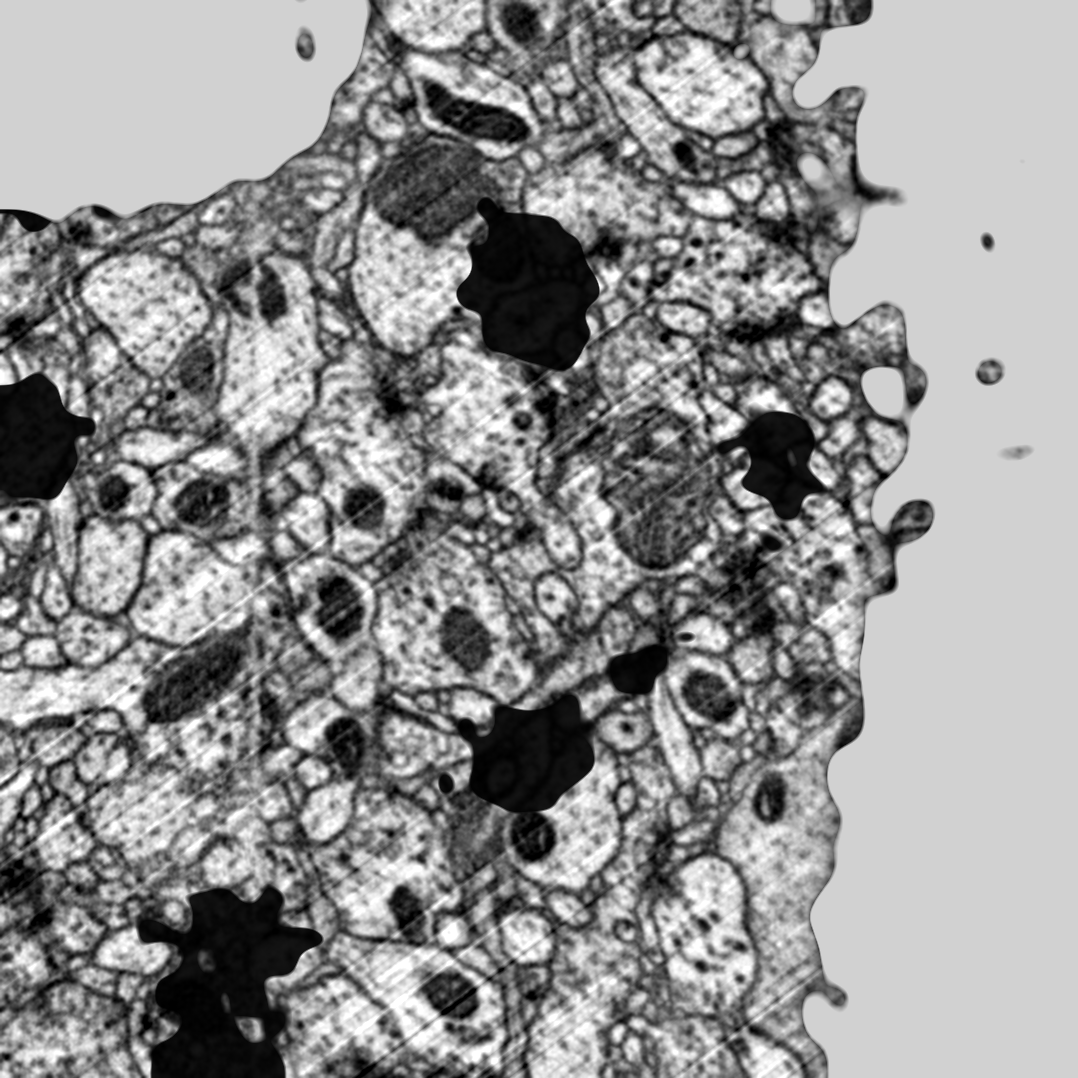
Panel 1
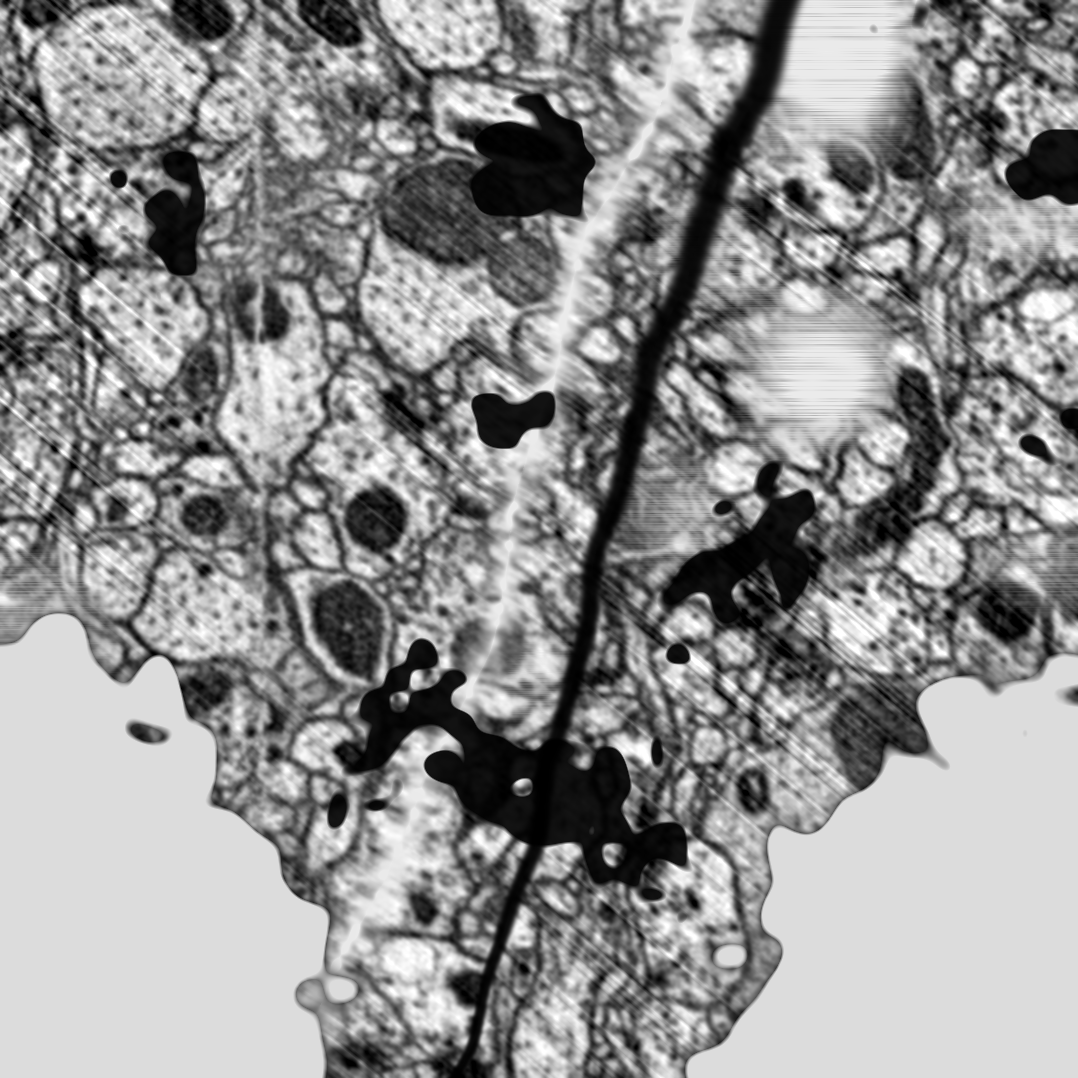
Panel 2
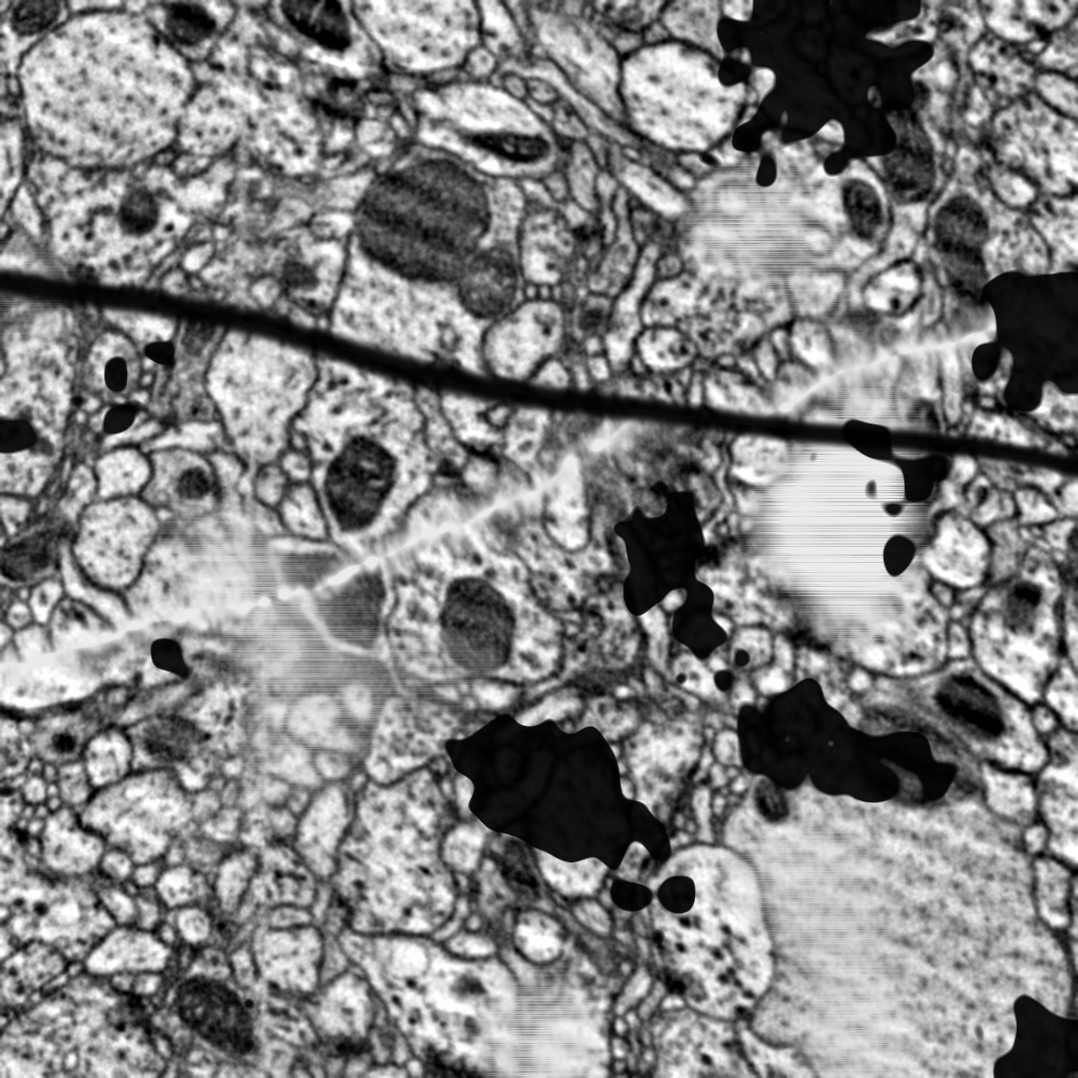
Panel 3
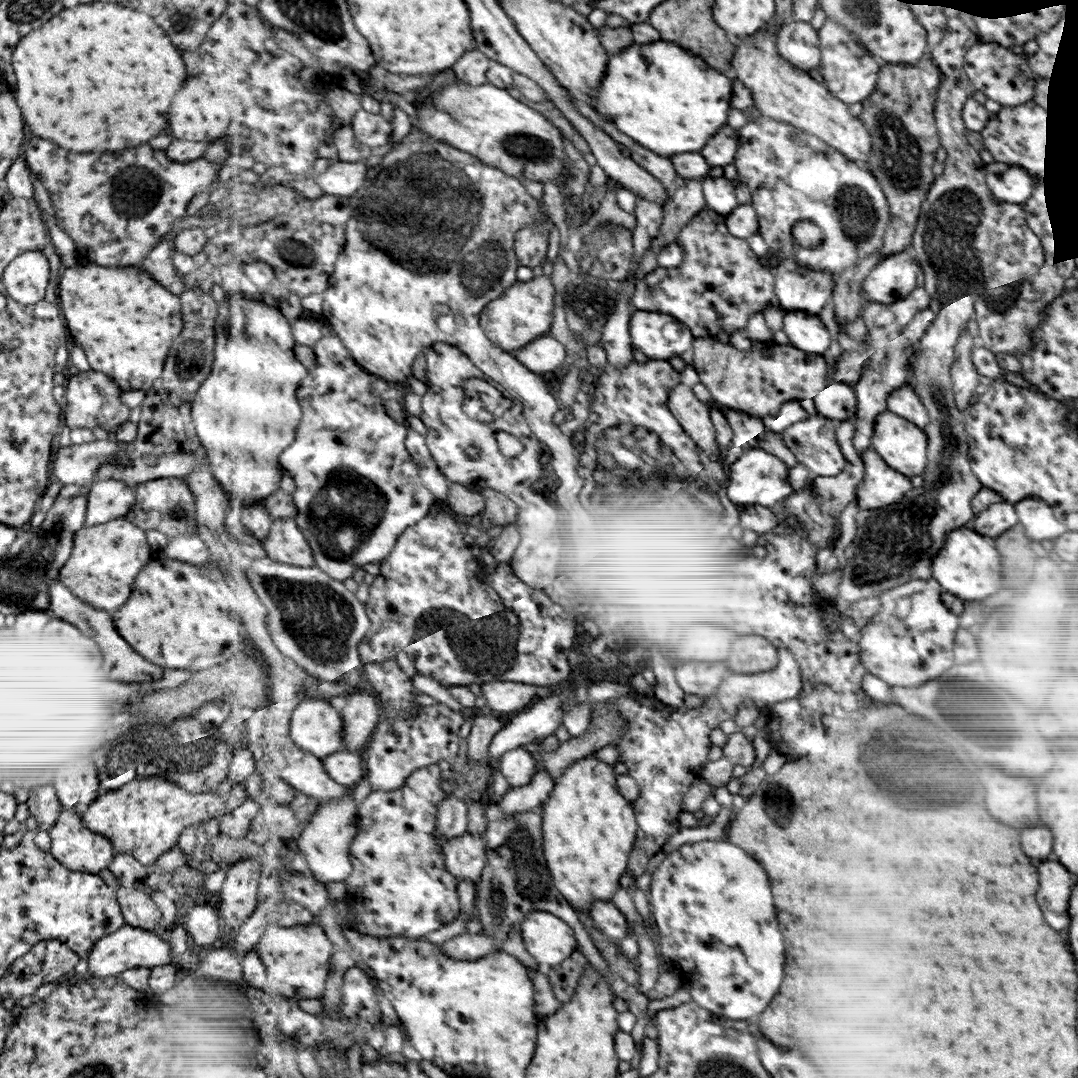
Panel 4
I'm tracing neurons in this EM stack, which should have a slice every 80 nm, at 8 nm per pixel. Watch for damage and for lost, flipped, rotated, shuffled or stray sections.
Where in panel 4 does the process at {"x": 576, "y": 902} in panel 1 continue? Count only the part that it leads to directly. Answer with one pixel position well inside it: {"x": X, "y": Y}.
{"x": 608, "y": 919}

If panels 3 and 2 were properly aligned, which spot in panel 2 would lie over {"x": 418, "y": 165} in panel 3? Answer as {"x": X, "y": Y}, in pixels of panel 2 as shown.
{"x": 441, "y": 163}

